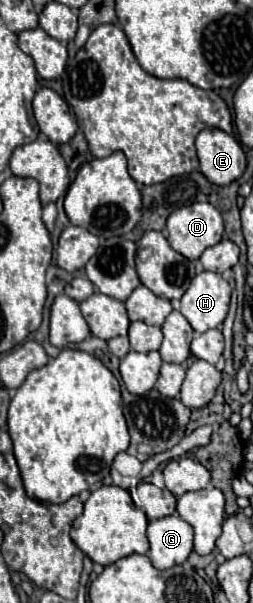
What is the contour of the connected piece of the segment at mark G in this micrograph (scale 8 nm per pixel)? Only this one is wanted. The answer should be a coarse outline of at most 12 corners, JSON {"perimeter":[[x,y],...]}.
{"perimeter":[[180,516],[148,522],[148,558],[160,570],[186,562],[192,526]]}

